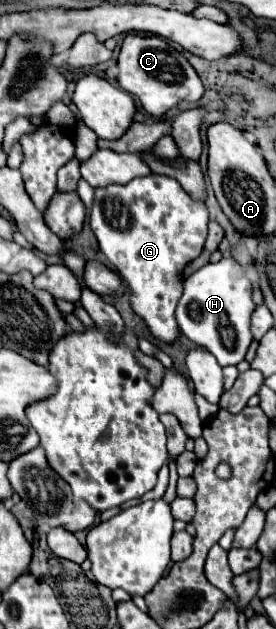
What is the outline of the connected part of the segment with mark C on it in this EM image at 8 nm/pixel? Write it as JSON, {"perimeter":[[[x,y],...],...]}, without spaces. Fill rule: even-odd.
{"perimeter":[[[132,33],[124,37],[120,55],[118,55],[118,83],[124,91],[138,97],[142,107],[152,115],[160,117],[180,101],[196,103],[204,95],[204,87],[192,65],[186,57],[168,45],[158,35],[144,35]]]}

